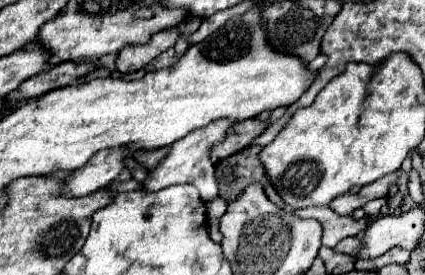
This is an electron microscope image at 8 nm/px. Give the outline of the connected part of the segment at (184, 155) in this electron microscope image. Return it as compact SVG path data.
M219 119L213 124L207 124L205 128L197 130L197 132L191 132L189 136L177 140L177 144L171 146L171 152L165 156L165 160L149 172L149 178L143 184L145 190L157 192L157 190L173 186L173 184L187 184L187 182L191 184L193 182L193 186L199 190L203 202L215 200L219 196L219 192L217 192L217 182L215 182L215 165L211 162L209 154L216 144L225 139L226 131L233 124L234 122L229 119Z

